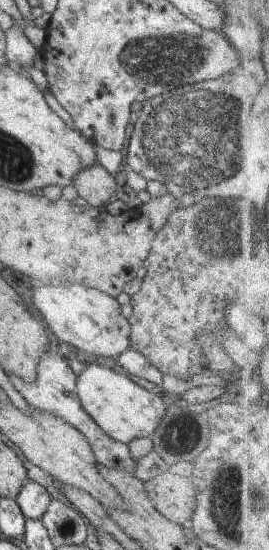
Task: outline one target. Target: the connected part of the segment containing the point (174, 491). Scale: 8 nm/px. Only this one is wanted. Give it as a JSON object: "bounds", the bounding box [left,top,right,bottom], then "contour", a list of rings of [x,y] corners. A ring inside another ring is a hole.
{"bounds":[143,470,199,526],"contour":[[[168,470],[143,484],[154,508],[168,520],[182,526],[194,516],[199,490],[193,477],[179,477]]]}

